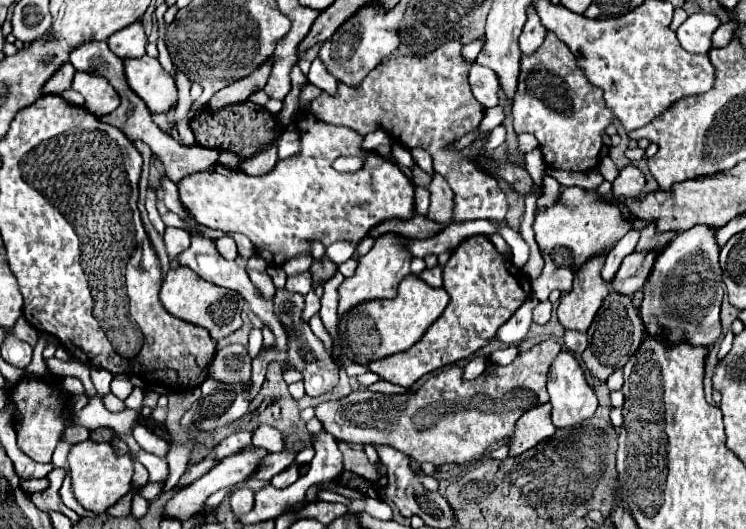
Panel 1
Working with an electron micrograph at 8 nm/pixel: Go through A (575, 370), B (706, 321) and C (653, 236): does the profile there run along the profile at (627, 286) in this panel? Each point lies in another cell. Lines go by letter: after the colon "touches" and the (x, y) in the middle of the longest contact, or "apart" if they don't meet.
A: apart
B: touches (650, 271)
C: touches (647, 250)

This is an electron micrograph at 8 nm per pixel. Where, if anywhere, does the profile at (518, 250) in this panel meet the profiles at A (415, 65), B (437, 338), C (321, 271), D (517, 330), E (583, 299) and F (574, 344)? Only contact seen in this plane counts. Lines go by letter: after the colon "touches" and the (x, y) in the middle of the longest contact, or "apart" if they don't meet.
A: touches (496, 219)
B: touches (512, 265)
C: apart
D: apart
E: apart
F: apart

